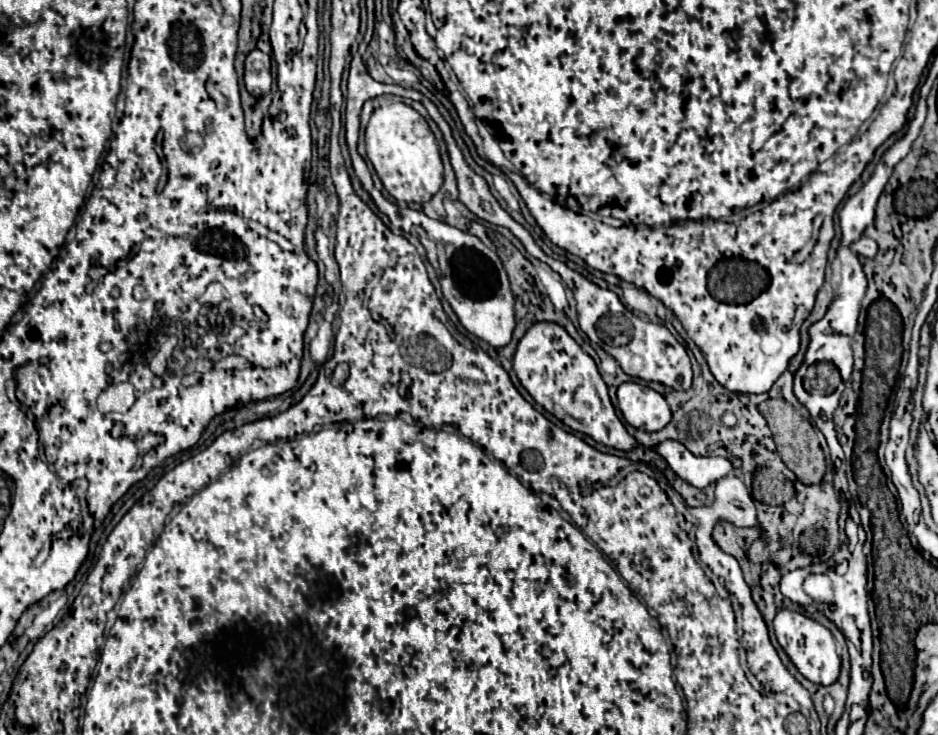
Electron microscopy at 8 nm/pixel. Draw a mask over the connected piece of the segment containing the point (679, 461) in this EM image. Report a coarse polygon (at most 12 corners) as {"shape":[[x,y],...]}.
{"shape":[[674,440],[654,447],[696,488],[732,472],[726,458],[694,456]]}

